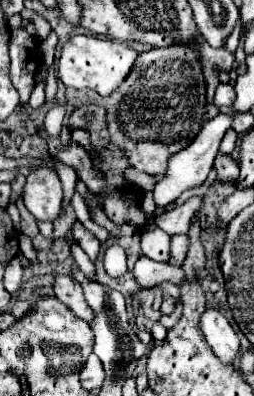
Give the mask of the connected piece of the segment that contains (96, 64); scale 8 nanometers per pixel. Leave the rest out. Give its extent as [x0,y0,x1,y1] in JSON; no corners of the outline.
[58,35,138,95]

